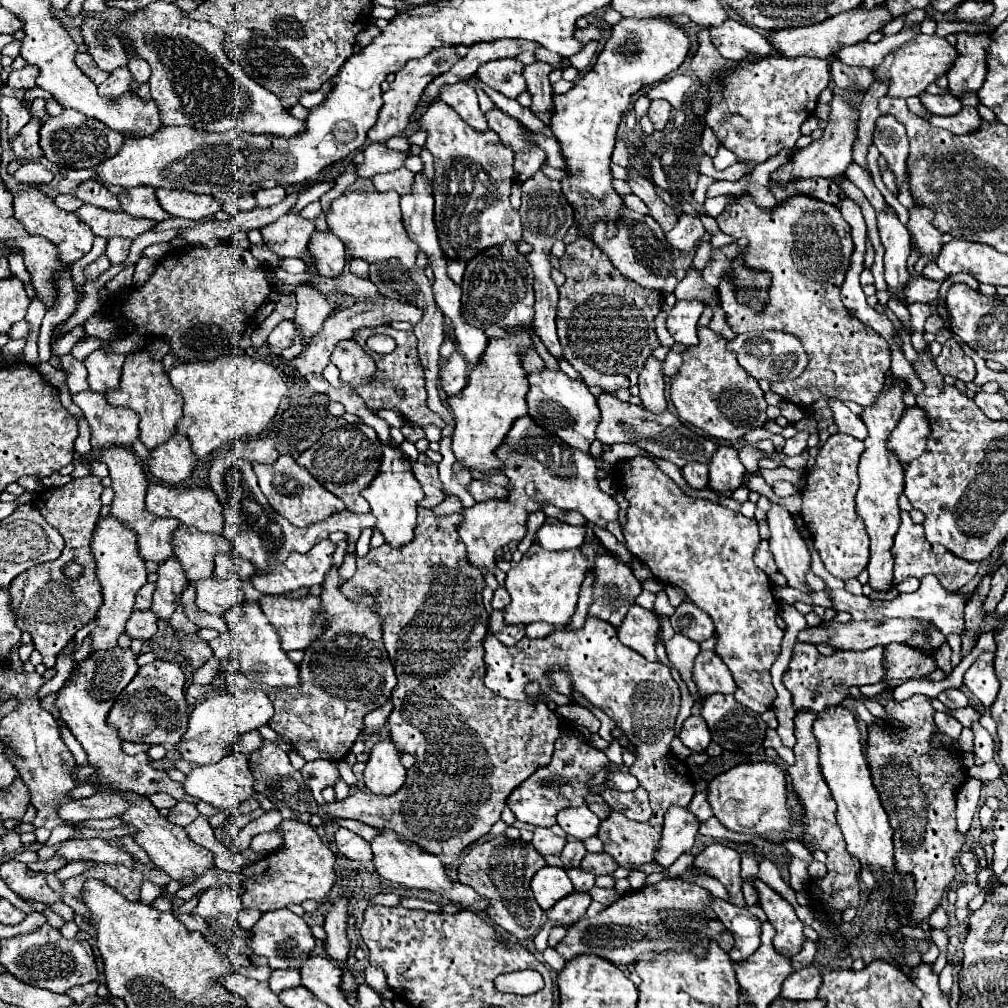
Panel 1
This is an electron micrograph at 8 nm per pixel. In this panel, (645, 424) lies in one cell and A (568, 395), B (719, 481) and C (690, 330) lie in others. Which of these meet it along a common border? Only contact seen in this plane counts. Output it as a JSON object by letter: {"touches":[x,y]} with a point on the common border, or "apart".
{"A":{"touches":[600,417]},"B":{"touches":[712,453]},"C":"apart"}

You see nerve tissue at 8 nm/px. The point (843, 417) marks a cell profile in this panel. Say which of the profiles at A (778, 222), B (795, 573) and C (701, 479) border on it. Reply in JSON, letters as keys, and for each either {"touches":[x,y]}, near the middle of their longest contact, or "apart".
{"A":{"touches":[836,398]},"B":"apart","C":"apart"}

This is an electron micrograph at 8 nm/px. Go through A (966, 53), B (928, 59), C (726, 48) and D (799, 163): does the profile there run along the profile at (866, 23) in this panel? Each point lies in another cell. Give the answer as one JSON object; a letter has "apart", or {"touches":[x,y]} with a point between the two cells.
{"A":"apart","B":"apart","C":{"touches":[772,44]},"D":"apart"}

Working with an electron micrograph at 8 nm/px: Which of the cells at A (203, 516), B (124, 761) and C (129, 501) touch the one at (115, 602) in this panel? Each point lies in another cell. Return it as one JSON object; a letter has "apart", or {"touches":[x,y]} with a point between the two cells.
{"A":"apart","B":{"touches":[106,650]},"C":{"touches":[133,534]}}

